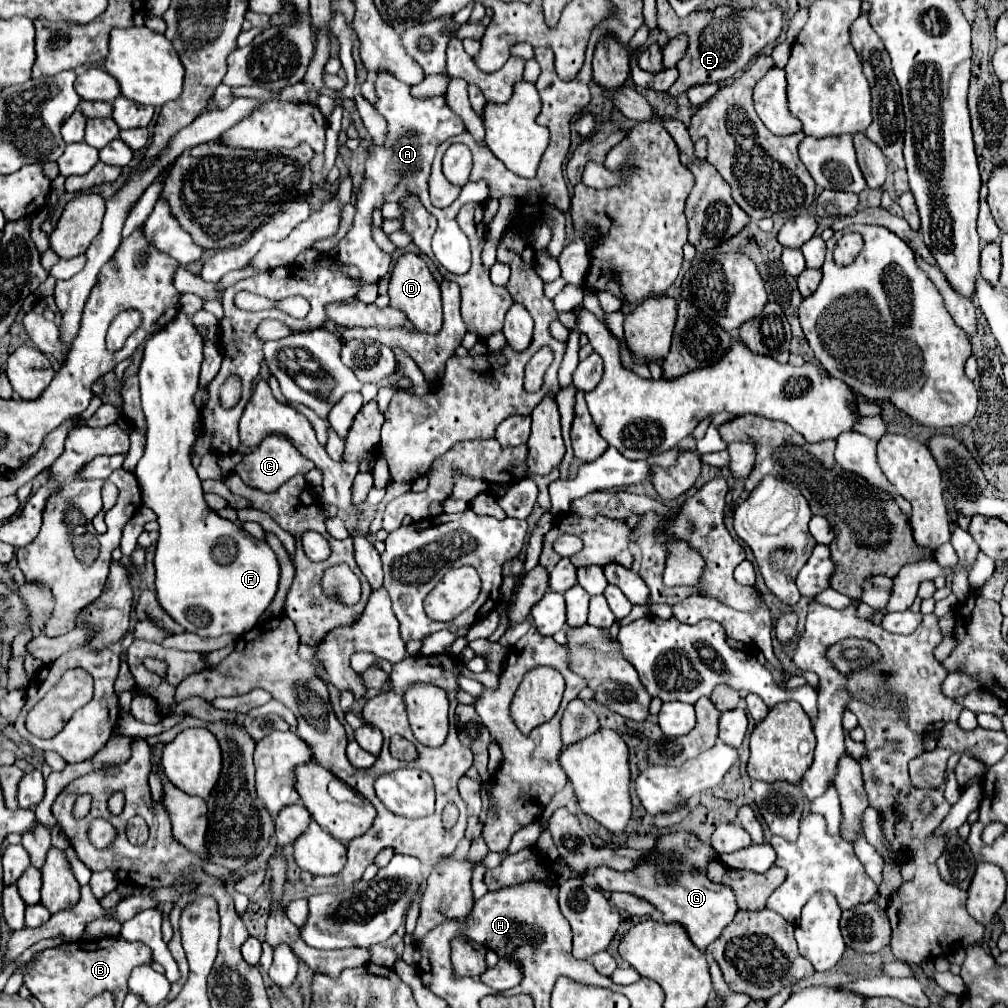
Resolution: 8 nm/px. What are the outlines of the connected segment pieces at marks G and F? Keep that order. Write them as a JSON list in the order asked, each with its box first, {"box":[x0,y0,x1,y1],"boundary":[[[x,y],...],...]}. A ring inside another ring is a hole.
[{"box":[592,832,738,952],"boundary":[[[668,832],[662,834],[657,843],[656,848],[646,856],[646,863],[640,862],[642,865],[630,872],[616,872],[604,866],[596,868],[592,874],[594,884],[602,892],[626,892],[650,902],[658,910],[662,922],[676,922],[684,926],[692,944],[704,952],[738,912],[734,892],[730,892],[724,884],[710,882],[706,872],[702,872],[702,868],[706,868],[706,860],[716,858],[716,852],[708,842],[702,842],[688,832]],[[682,852],[686,854],[684,864],[680,864],[680,858],[684,856]],[[680,868],[684,870],[682,874]]]},{"box":[134,312,280,638],"boundary":[[[178,312],[178,316],[166,328],[148,338],[138,372],[142,410],[148,420],[148,438],[144,456],[140,458],[134,474],[142,492],[142,504],[158,516],[160,524],[154,556],[158,602],[186,632],[198,634],[202,638],[218,638],[226,632],[240,636],[252,630],[262,612],[270,606],[278,588],[280,566],[276,554],[264,540],[250,536],[232,520],[220,518],[204,502],[200,478],[190,462],[190,446],[196,442],[194,422],[200,416],[194,406],[194,394],[198,388],[202,364],[202,344],[204,338],[198,334],[192,320],[184,312]]]}]

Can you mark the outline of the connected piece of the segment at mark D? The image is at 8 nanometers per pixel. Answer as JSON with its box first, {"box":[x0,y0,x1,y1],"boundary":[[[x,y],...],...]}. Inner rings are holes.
{"box":[390,254,442,334],"boundary":[[[402,254],[392,270],[390,278],[390,306],[406,312],[408,320],[414,324],[416,330],[436,334],[442,328],[442,304],[440,304],[440,286],[432,278],[426,262],[418,254]]]}

